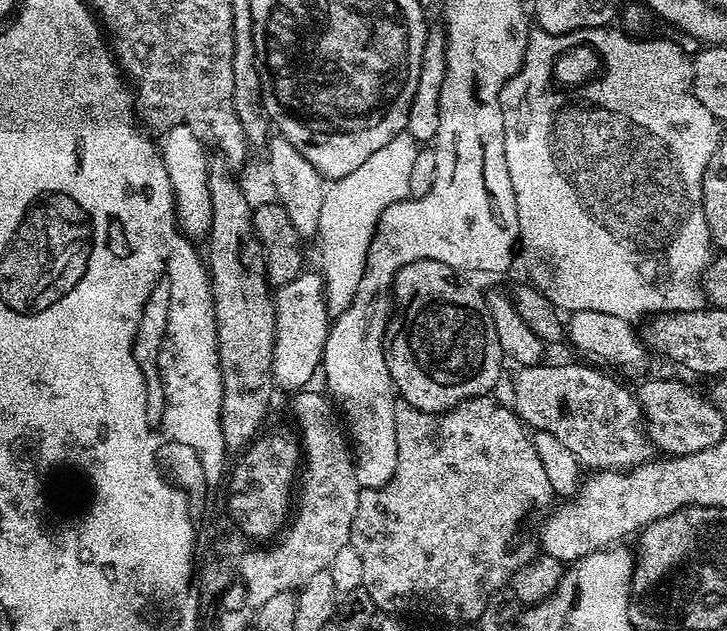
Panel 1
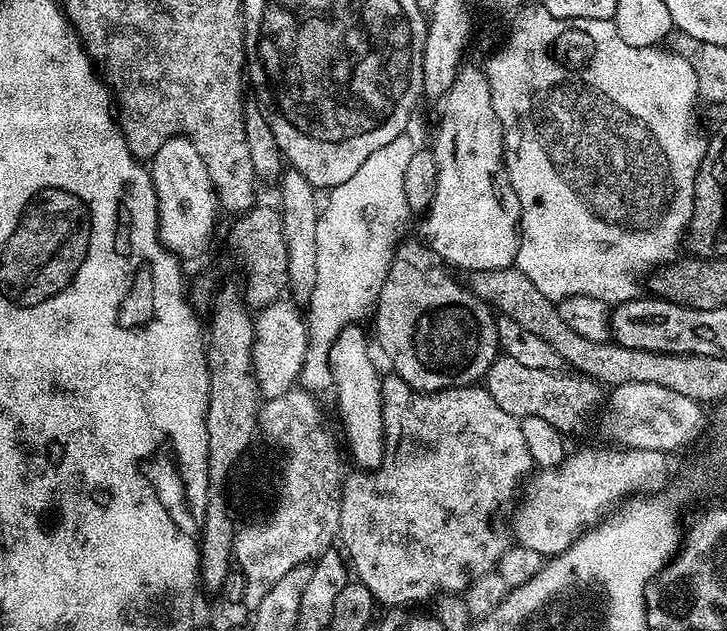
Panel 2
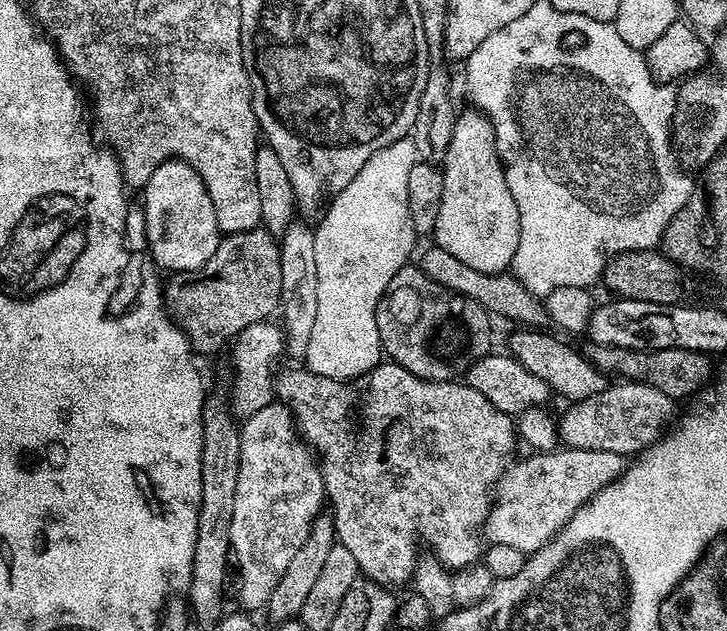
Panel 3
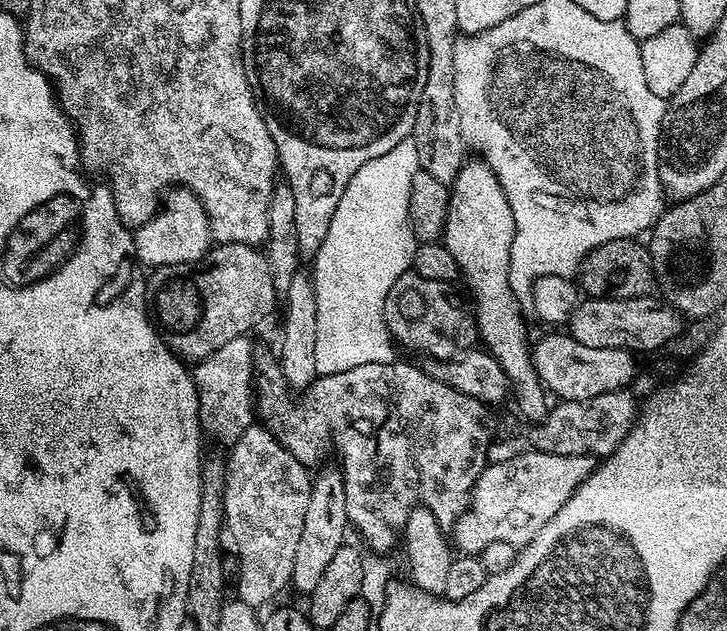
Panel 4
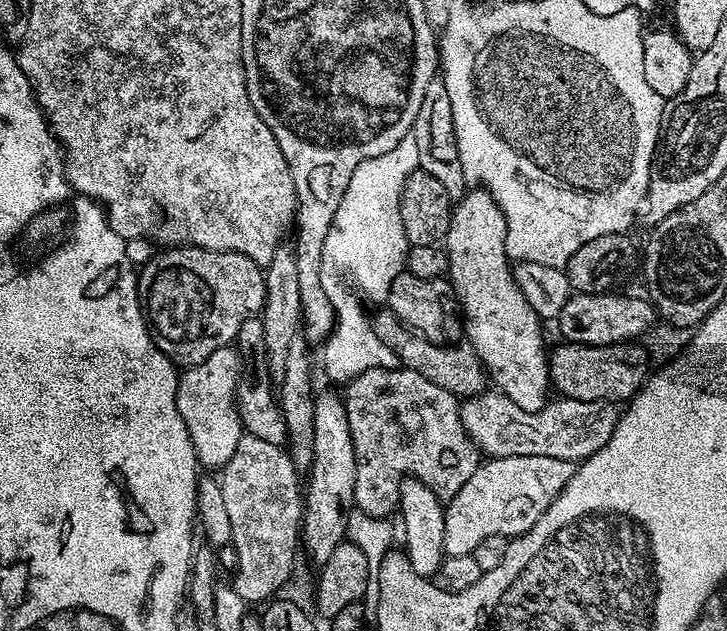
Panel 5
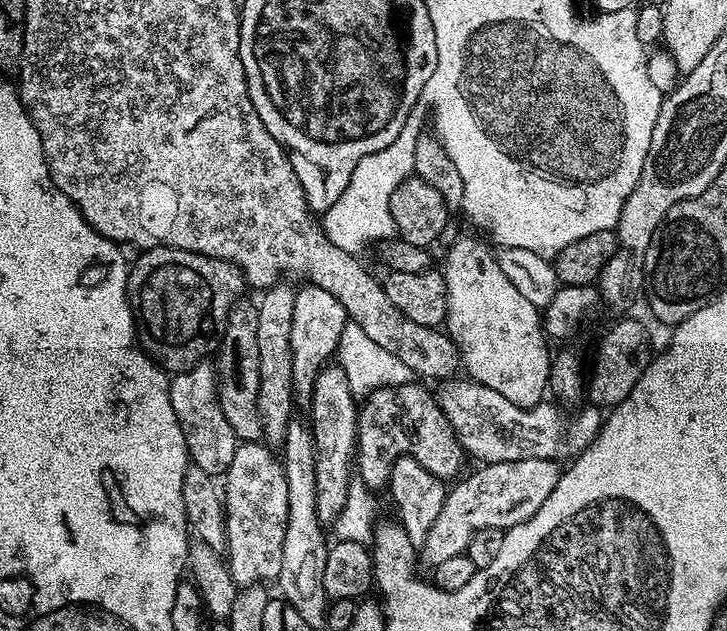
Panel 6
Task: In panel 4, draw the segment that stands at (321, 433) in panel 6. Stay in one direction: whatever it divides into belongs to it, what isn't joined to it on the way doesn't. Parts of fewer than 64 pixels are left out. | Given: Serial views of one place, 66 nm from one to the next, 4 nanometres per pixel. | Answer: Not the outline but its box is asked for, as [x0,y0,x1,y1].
[291,469,350,594]

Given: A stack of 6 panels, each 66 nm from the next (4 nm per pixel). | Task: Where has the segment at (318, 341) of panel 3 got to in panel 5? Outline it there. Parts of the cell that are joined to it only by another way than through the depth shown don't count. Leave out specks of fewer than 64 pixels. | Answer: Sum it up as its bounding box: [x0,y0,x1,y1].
[320,134,419,382]

